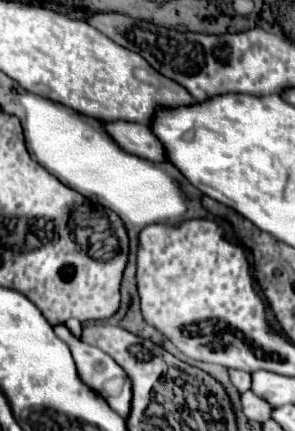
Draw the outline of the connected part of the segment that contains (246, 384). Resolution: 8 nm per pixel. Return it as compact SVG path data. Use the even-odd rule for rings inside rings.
M228 369L228 375L230 375L232 385L234 385L240 393L244 393L244 391L250 389L250 375L248 375L248 373L238 371L238 369Z

